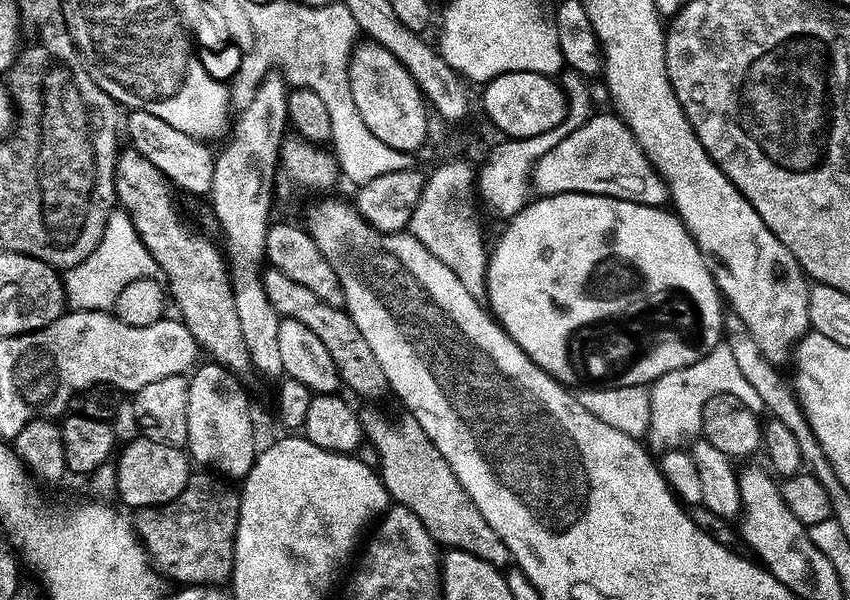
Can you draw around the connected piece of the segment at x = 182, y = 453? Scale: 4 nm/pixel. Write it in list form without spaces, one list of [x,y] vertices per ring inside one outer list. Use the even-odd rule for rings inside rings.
[[[142,434],[137,440],[132,440],[119,451],[116,466],[116,491],[124,504],[129,504],[132,510],[142,508],[158,508],[162,504],[169,504],[186,486],[194,468],[190,463],[190,456],[183,447],[166,442],[154,442]]]

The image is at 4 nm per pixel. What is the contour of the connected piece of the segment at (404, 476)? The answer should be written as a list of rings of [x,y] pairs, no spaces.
[[[360,408],[358,413],[367,443],[372,443],[380,455],[378,475],[389,497],[418,514],[422,526],[426,526],[437,545],[466,550],[497,566],[507,565],[510,557],[506,542],[502,542],[502,538],[494,534],[490,522],[482,518],[470,494],[466,494],[462,482],[458,482],[454,470],[450,470],[446,458],[438,454],[434,442],[430,442],[414,417],[404,414],[401,420],[391,420],[376,408]]]

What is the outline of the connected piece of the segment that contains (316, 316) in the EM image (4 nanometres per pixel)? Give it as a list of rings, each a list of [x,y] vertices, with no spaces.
[[[269,267],[263,271],[264,285],[266,286],[267,297],[270,298],[271,305],[277,313],[285,319],[292,319],[302,322],[307,329],[313,330],[318,335],[326,350],[330,353],[330,358],[334,359],[335,368],[339,372],[340,381],[360,396],[374,398],[382,395],[388,390],[388,380],[378,363],[378,358],[366,343],[366,338],[362,337],[362,332],[358,326],[354,325],[354,320],[350,318],[347,311],[341,307],[330,307],[328,303],[322,302],[312,290],[306,286],[299,285],[286,274],[282,274],[274,267]]]

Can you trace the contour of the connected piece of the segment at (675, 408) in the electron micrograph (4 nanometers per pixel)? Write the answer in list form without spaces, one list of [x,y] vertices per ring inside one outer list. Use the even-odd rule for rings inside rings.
[[[725,342],[708,349],[698,362],[670,370],[652,381],[649,391],[650,420],[646,444],[653,453],[663,454],[679,449],[683,440],[691,441],[701,435],[706,402],[718,394],[734,394],[751,412],[765,411],[764,404],[750,381],[738,370],[737,359]],[[692,436],[692,437],[691,437]],[[656,451],[656,452],[655,452]]]

